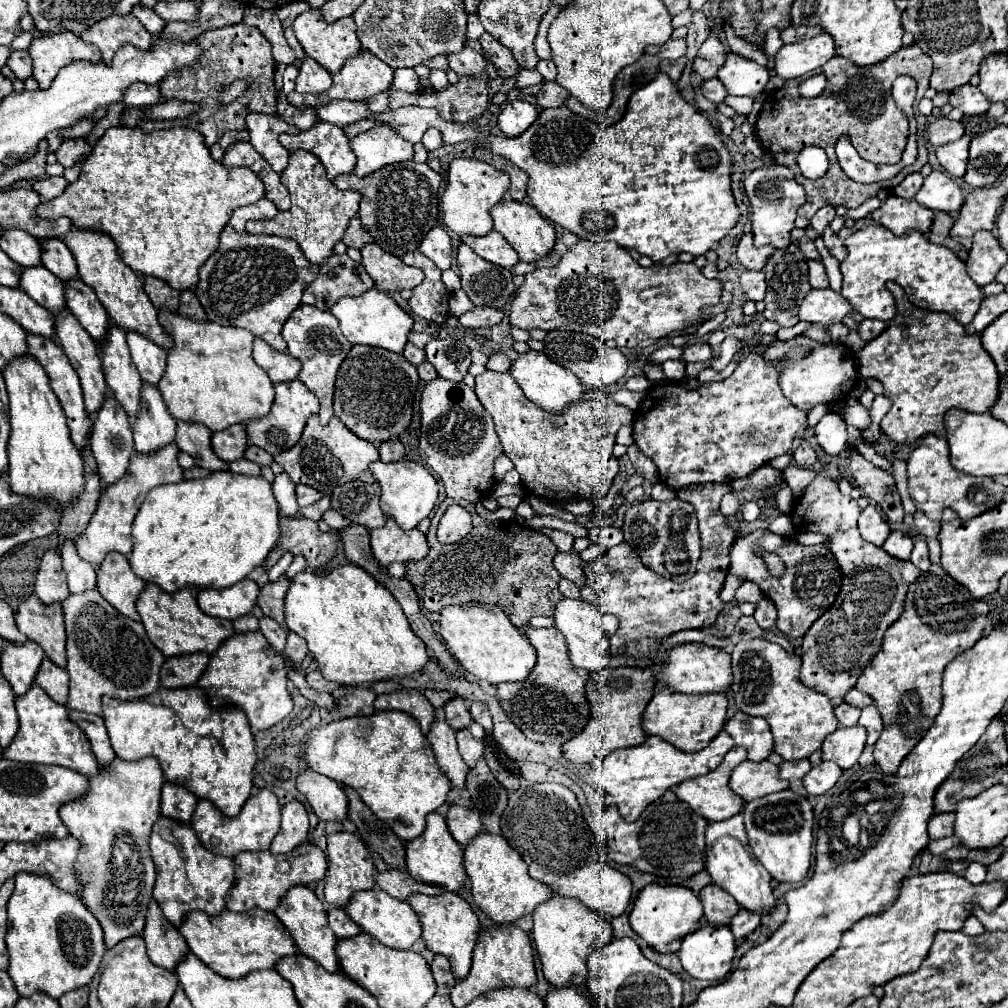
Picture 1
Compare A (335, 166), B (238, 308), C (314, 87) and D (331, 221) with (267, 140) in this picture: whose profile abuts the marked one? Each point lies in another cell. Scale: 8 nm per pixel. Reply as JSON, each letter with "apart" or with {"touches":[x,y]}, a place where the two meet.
{"A":{"touches":[281,143]},"B":"apart","C":"apart","D":{"touches":[287,164]}}

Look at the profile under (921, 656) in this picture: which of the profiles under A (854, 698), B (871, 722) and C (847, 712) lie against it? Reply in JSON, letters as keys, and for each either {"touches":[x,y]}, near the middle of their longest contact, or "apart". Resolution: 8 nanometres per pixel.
{"A":{"touches":[865,693]},"B":{"touches":[881,721]},"C":"apart"}

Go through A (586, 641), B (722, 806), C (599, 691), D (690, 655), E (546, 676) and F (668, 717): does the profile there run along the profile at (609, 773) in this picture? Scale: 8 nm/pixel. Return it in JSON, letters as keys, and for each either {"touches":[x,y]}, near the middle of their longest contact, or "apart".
{"A":"apart","B":{"touches":[708,771]},"C":{"touches":[627,747]},"D":"apart","E":"apart","F":{"touches":[680,749]}}

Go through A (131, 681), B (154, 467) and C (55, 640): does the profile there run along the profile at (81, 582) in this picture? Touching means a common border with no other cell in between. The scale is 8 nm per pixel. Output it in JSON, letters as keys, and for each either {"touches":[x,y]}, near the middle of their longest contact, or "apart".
{"A":{"touches":[83,592]},"B":{"touches":[83,558]},"C":"apart"}

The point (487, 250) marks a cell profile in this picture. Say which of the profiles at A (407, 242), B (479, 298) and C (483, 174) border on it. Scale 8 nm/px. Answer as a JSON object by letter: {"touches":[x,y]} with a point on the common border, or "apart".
{"A":"apart","B":{"touches":[483,257]},"C":{"touches":[476,235]}}

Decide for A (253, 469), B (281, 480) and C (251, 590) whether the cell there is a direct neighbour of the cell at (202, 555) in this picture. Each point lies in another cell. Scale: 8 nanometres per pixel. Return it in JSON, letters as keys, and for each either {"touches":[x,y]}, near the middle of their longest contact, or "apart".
{"A":{"touches":[244,473]},"B":{"touches":[274,496]},"C":{"touches":[223,588]}}

